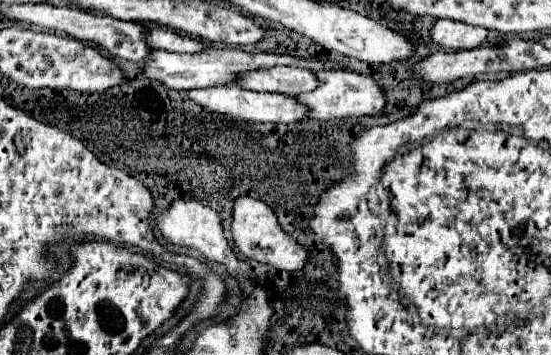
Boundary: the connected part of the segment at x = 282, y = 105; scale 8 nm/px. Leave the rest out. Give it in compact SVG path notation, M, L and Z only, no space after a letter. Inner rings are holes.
M218 86L218 88L194 88L188 90L186 96L190 100L194 100L196 104L200 104L202 108L216 112L216 114L226 114L232 118L240 118L240 120L250 120L250 122L298 122L304 120L306 108L302 108L294 98L286 96L286 94L270 94L270 92L252 92L252 90L244 90L238 86Z

